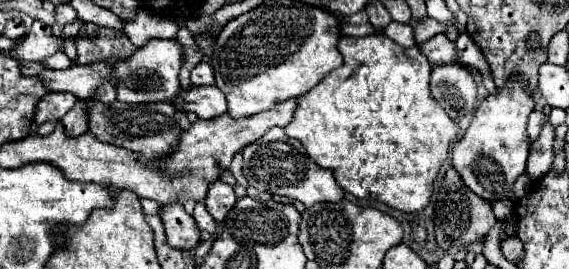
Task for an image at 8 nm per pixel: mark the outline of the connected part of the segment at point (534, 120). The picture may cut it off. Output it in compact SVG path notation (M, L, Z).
M531 112L529 116L529 122L527 122L527 132L529 132L529 138L535 140L541 132L541 124L547 120L547 116L543 112Z

